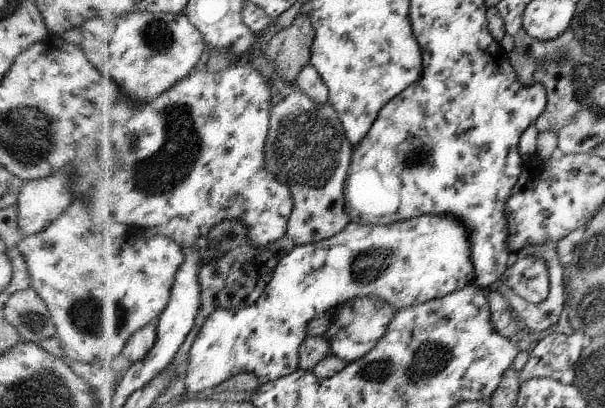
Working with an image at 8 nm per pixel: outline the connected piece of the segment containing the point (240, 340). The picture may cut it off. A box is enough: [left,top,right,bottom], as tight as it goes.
[189,214,475,391]

